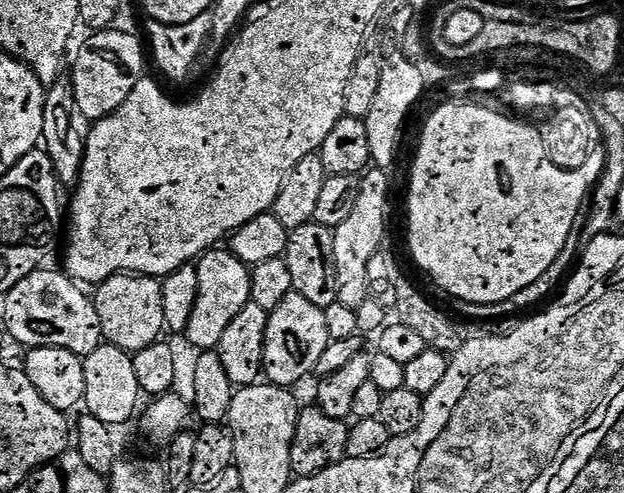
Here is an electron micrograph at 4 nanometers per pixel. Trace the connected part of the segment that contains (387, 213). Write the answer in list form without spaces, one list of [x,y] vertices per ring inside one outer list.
[[[371,170],[362,177],[361,187],[359,189],[359,197],[357,198],[357,206],[353,206],[353,214],[349,214],[349,218],[345,218],[345,222],[341,222],[341,226],[334,229],[335,234],[335,253],[337,254],[337,274],[339,275],[339,302],[351,309],[357,309],[361,307],[363,303],[369,299],[369,289],[370,289],[370,278],[369,270],[371,268],[371,263],[373,262],[373,256],[376,255],[384,247],[383,239],[387,236],[387,223],[391,220],[391,200],[386,196],[383,191],[387,188],[387,176],[388,173],[383,170]]]

